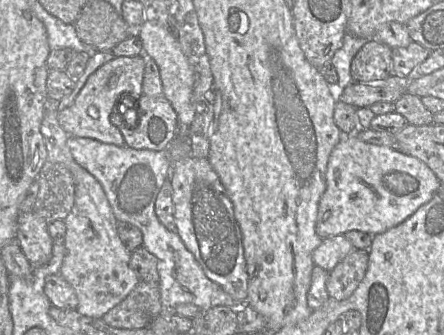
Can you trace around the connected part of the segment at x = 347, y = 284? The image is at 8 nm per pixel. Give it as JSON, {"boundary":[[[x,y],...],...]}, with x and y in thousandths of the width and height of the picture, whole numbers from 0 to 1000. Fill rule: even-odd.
{"boundary":[[[797,740],[739,815],[734,863],[757,896],[786,890],[818,836],[831,782],[831,746]]]}

